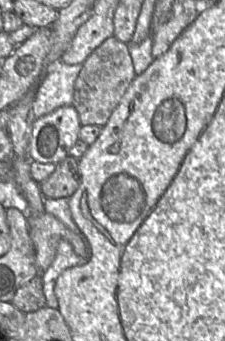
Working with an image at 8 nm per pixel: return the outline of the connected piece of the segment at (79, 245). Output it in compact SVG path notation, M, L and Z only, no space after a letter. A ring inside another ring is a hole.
M47 212L41 215L28 213L28 226L39 271L45 271L53 263L58 243L63 239L72 245L77 255L87 257L87 244L83 238L54 215Z

